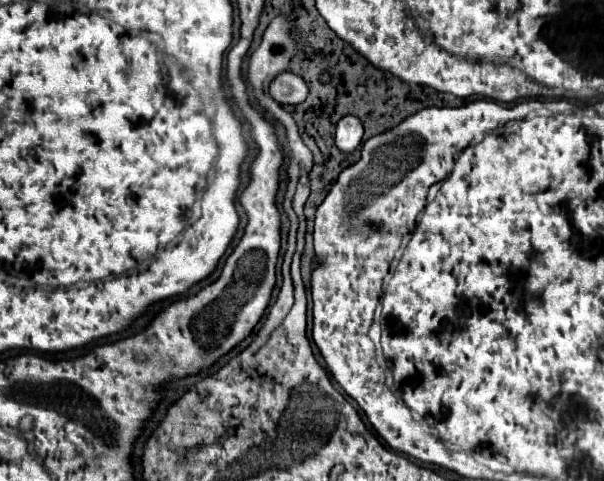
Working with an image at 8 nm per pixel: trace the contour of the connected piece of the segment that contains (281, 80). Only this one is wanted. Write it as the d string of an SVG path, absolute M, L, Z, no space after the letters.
M284 72L272 80L270 94L280 104L300 104L304 98L308 98L308 86L300 76Z

